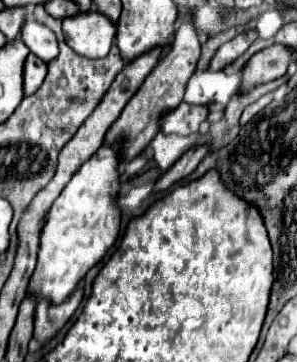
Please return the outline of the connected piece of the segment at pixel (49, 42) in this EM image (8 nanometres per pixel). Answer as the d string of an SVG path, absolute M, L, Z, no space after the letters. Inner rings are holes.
M34 20L24 22L24 28L20 30L20 38L30 48L30 52L36 54L38 58L42 58L44 62L50 62L58 54L58 44L56 44L54 32L40 22L34 22Z

